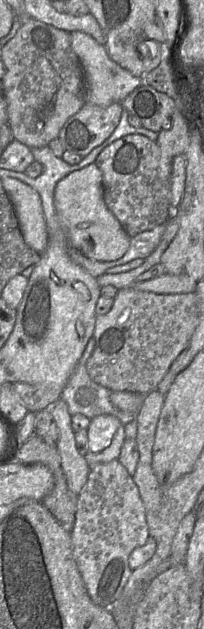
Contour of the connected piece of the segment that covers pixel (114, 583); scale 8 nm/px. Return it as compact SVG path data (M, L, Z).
M118 460L90 468L86 485L78 494L75 522L70 532L73 556L89 596L96 605L109 608L122 594L132 573L130 554L145 544L150 536L138 487Z

